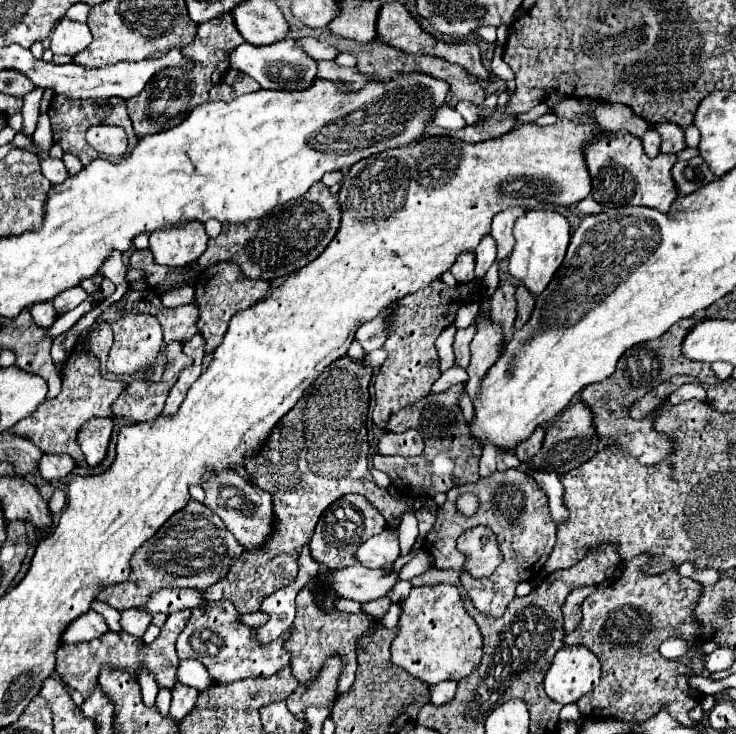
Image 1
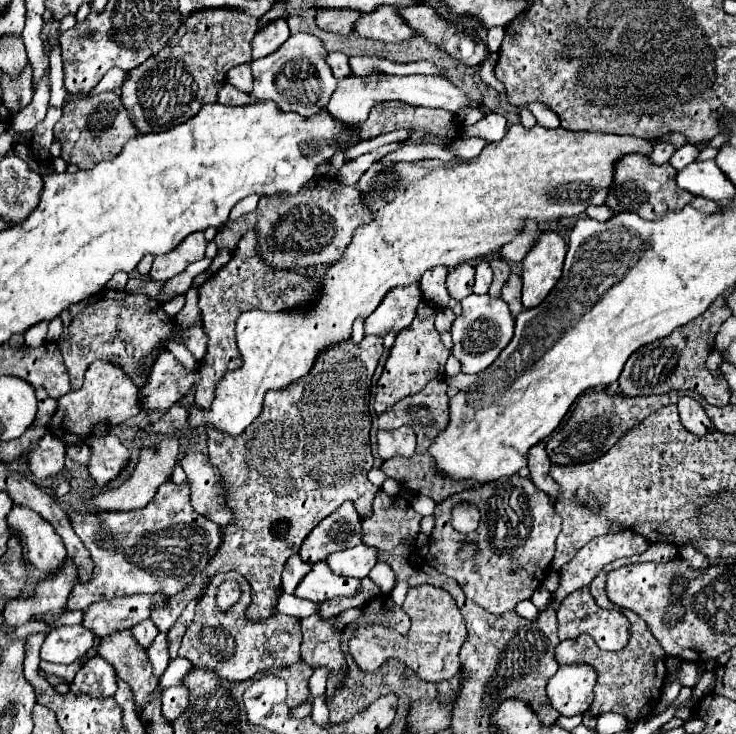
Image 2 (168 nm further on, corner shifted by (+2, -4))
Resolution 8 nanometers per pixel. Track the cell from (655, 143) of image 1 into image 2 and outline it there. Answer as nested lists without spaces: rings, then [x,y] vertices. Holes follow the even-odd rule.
[[[662,141],[662,143],[656,143],[656,147],[654,147],[652,155],[650,155],[650,161],[652,161],[652,163],[656,163],[656,165],[662,165],[662,163],[668,163],[674,151],[676,151],[676,147],[674,147],[672,143],[668,143],[668,141]]]

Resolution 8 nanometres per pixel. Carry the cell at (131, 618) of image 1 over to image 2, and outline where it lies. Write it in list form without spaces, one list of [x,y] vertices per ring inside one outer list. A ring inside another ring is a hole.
[[[146,619],[144,623],[138,623],[136,627],[132,627],[132,633],[142,647],[150,647],[152,639],[158,635],[158,627],[150,619]]]

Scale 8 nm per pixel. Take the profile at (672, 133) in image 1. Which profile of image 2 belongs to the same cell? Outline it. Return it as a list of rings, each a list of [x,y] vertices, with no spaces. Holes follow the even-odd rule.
[[[684,145],[684,147],[680,147],[680,149],[672,155],[670,163],[676,167],[676,171],[682,171],[688,163],[696,161],[698,153],[700,153],[700,151],[696,149],[696,145]]]

